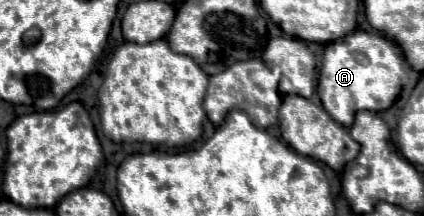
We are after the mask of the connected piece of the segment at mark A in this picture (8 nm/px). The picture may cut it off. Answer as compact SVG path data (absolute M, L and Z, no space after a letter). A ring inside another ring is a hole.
M354 31L343 39L325 45L318 95L328 115L336 123L350 127L354 121L354 111L388 109L402 91L402 75L402 59L396 51L396 45L390 39L366 31Z

